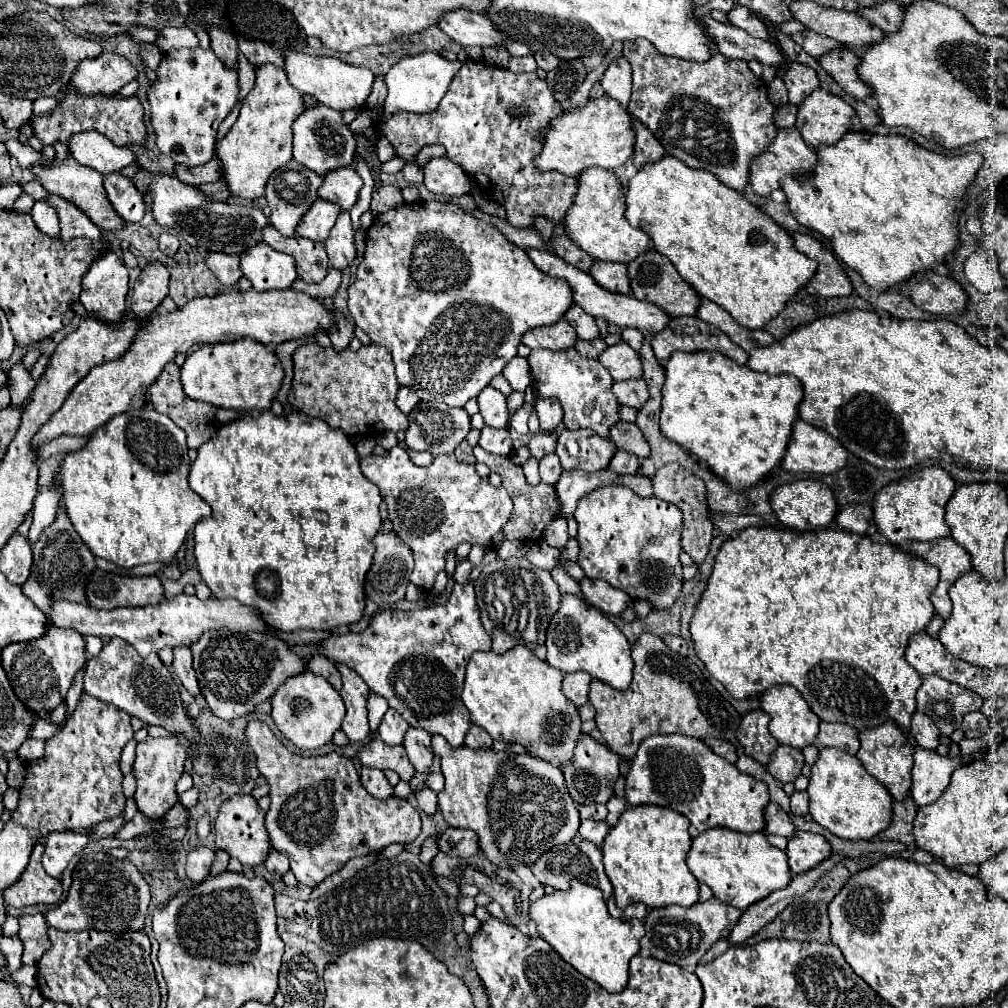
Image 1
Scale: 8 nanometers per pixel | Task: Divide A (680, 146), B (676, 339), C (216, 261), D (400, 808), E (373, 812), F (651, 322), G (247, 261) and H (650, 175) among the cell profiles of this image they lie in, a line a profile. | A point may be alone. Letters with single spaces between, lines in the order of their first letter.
A
B
C
D E
F
G
H

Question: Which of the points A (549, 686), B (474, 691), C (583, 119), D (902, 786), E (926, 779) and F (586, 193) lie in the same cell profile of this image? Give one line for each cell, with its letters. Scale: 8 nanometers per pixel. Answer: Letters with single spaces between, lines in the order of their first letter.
A B
C
D
E
F

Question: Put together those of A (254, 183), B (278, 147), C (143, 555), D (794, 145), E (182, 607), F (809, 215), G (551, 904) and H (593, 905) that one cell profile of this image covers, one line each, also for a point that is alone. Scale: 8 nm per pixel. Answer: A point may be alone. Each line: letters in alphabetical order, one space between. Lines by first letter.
A B
C
D F
E
G H

